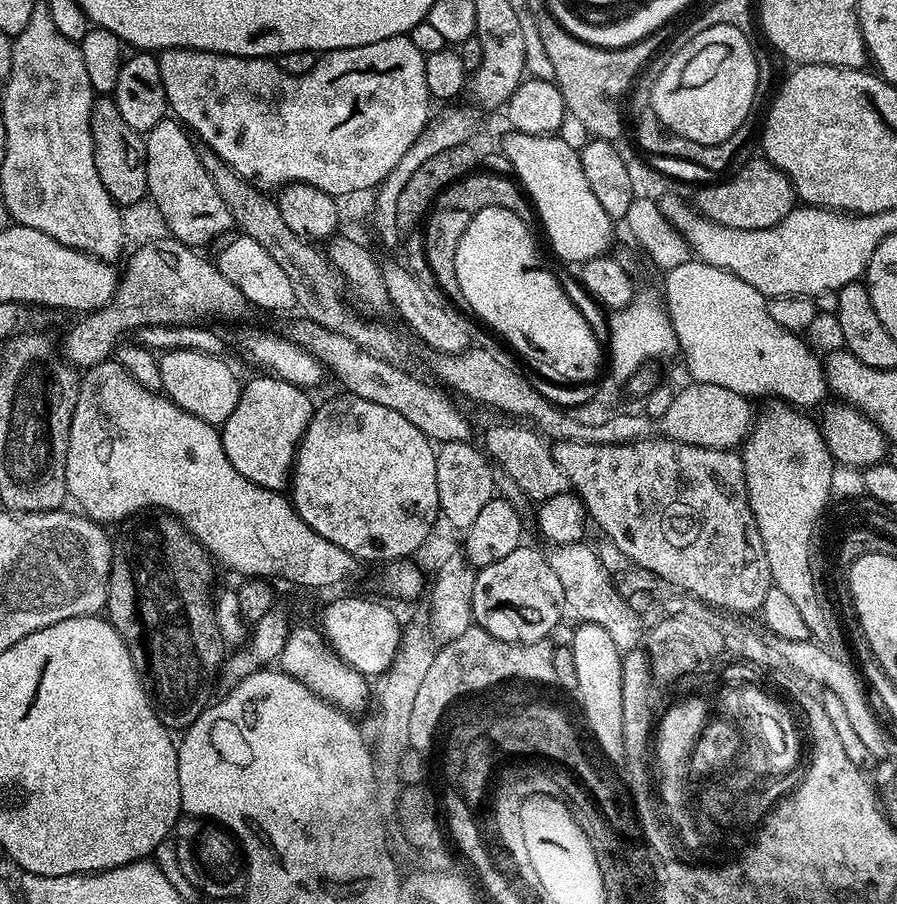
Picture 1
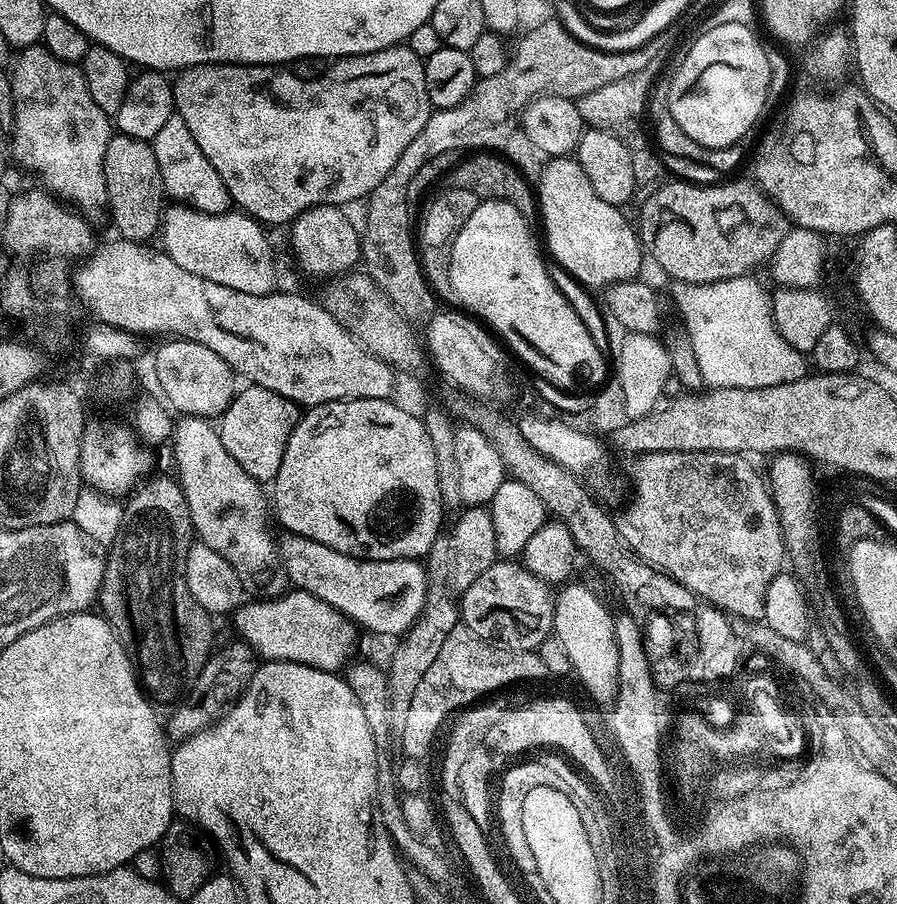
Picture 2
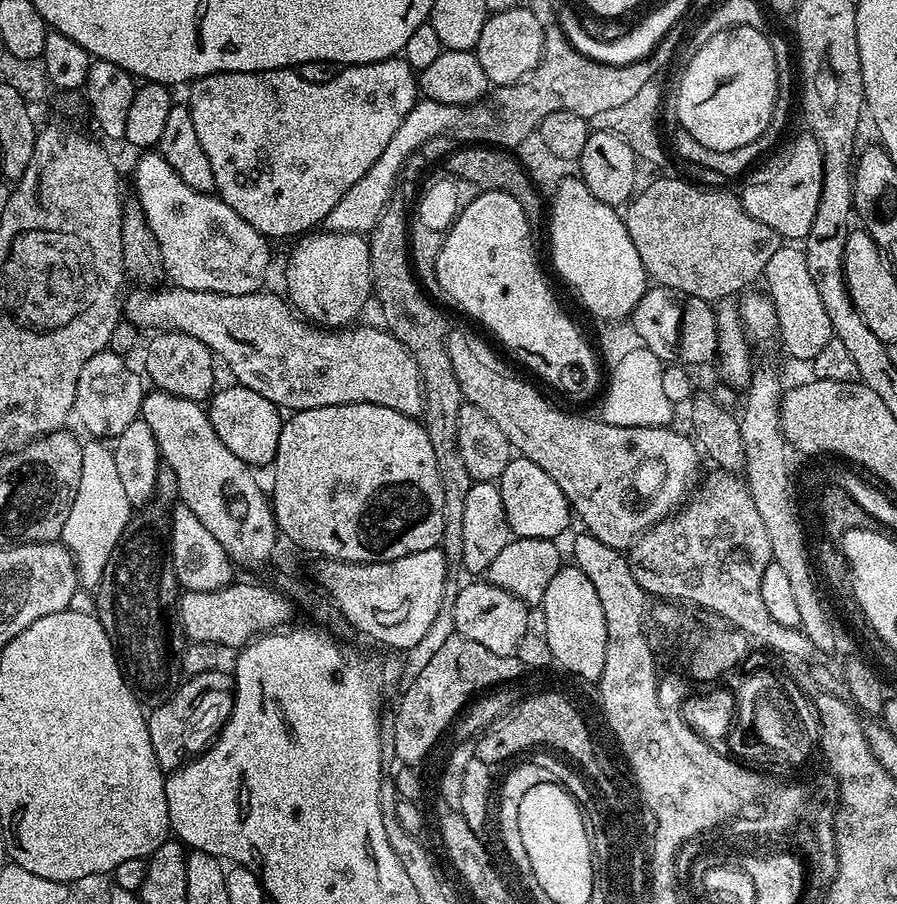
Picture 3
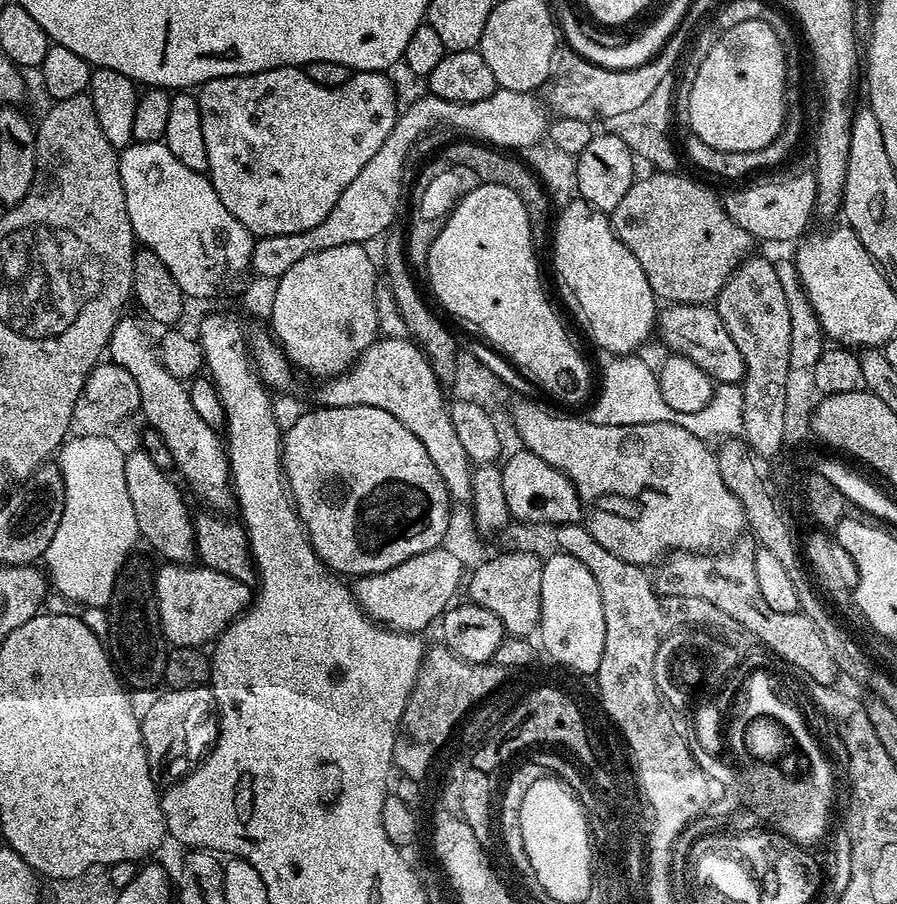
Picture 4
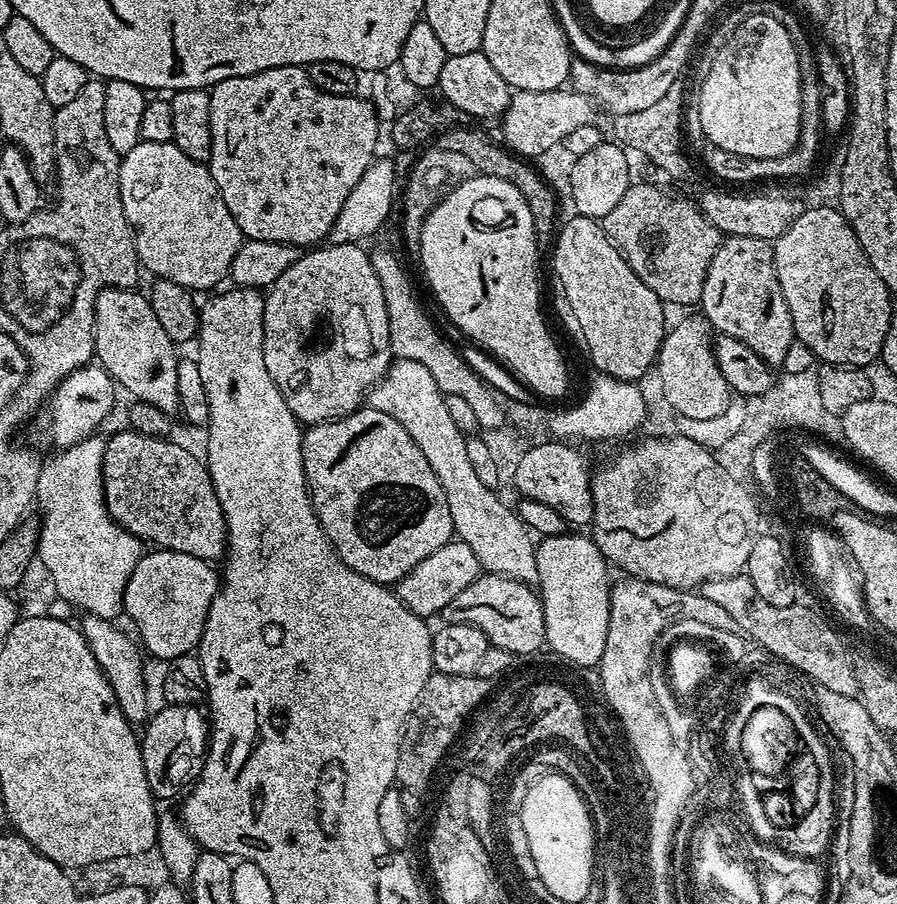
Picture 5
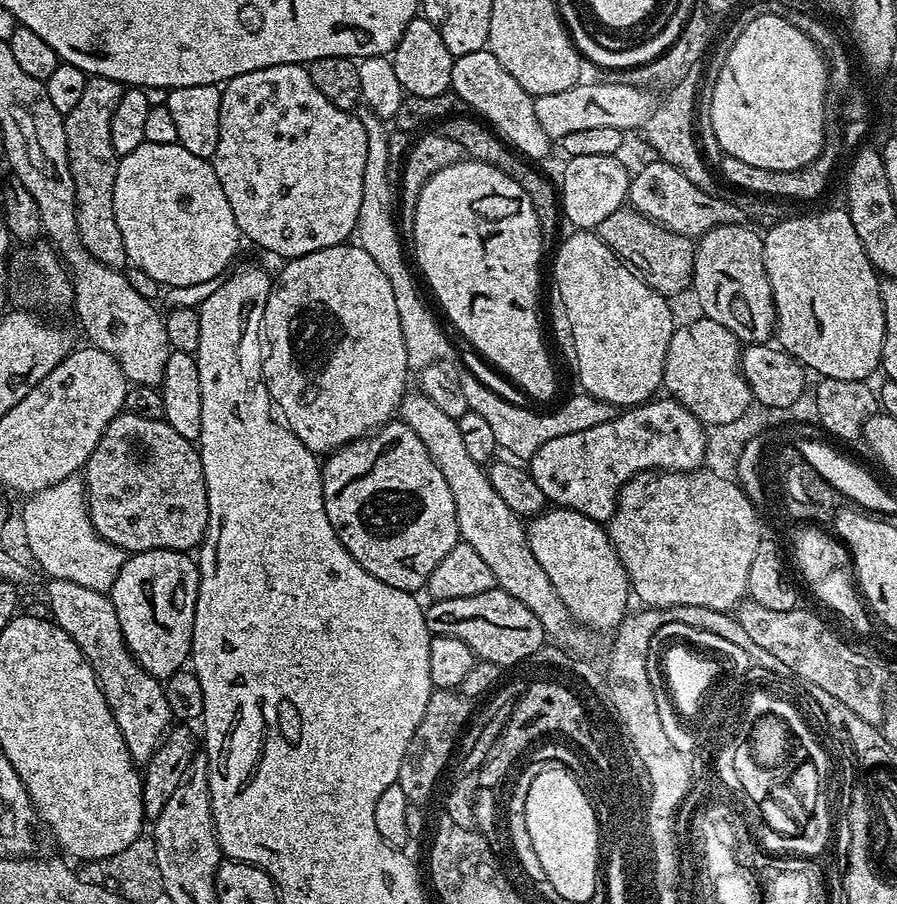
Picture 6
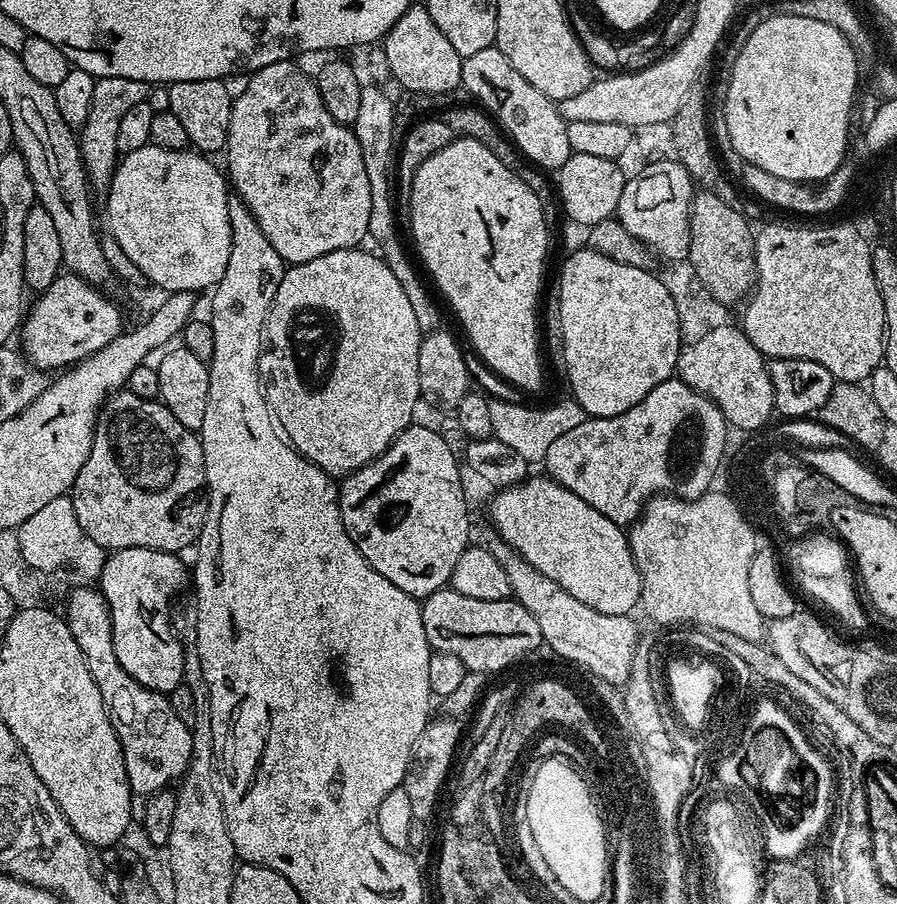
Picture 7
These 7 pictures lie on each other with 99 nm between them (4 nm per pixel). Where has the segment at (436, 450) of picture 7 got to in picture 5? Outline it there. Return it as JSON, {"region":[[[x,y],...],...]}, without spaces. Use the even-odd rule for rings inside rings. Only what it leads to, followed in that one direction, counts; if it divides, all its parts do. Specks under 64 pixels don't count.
{"region":[[[361,406],[342,420],[311,425],[303,437],[304,477],[308,479],[316,517],[338,558],[346,562],[350,570],[379,584],[395,586],[422,558],[430,558],[434,550],[453,539],[450,506],[446,503],[446,494],[442,494],[442,485],[434,470],[430,470],[426,454],[422,454],[414,438],[410,438],[390,414]]]}

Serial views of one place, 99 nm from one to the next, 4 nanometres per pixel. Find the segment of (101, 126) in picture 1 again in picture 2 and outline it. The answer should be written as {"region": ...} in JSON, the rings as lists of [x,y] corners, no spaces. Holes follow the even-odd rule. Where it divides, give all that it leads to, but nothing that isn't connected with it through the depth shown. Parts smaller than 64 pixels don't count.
{"region":[[[113,135],[106,146],[104,159],[104,177],[108,191],[107,215],[112,215],[112,224],[121,241],[142,244],[151,241],[151,236],[162,228],[162,185],[158,158],[147,140]]]}

